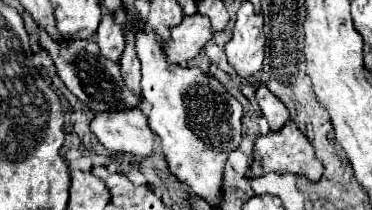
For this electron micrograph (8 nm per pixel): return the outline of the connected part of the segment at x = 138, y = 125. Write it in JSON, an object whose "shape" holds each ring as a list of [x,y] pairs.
{"shape":[[[140,108],[96,112],[90,130],[112,152],[148,156],[154,146],[154,132]]]}

